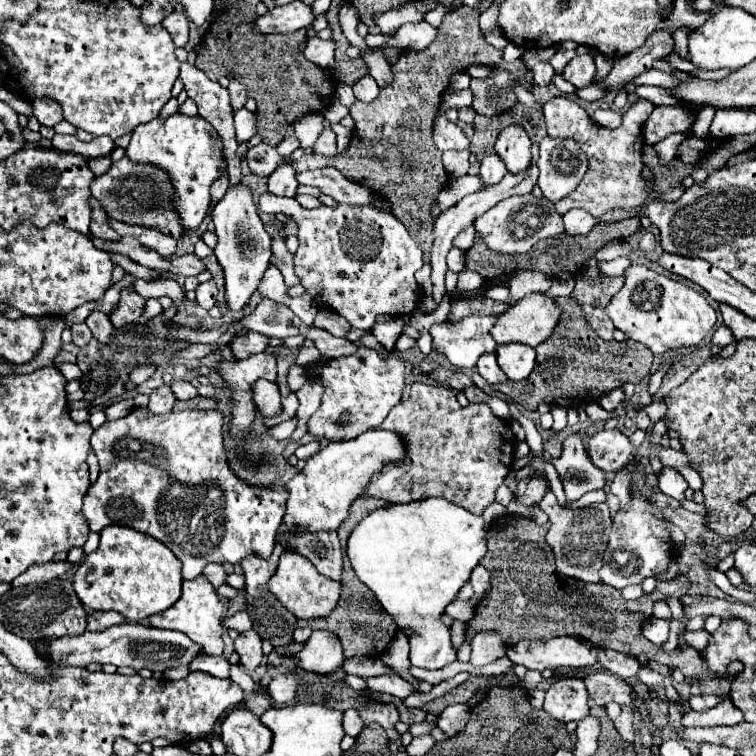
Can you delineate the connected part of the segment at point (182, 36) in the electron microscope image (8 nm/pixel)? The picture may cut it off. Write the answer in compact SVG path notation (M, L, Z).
M171 12L163 20L163 28L171 34L175 46L185 46L189 38L189 20L183 12Z

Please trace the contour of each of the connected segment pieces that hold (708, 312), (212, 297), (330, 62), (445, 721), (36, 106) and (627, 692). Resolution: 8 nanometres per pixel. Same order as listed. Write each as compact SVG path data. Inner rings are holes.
M639 264L625 272L625 286L611 298L605 312L627 338L645 344L653 354L699 346L715 324L715 310L703 294Z
M213 280L209 282L203 282L197 286L195 290L197 294L197 304L205 310L211 310L215 304L217 304L217 296L219 296L219 290L217 290L217 284Z
M319 36L309 38L307 48L305 48L305 56L307 60L311 60L313 64L321 66L325 72L329 72L334 76L335 70L335 42L329 40L321 40Z
M453 704L447 706L439 718L437 718L437 726L447 734L447 736L455 736L457 732L461 732L469 720L469 706L467 704Z
M35 98L33 102L33 114L43 126L55 126L57 122L63 120L63 110L53 102L51 98Z
M597 670L585 676L585 686L589 690L589 696L597 702L597 706L605 706L609 702L617 702L621 706L631 704L631 686L605 670Z

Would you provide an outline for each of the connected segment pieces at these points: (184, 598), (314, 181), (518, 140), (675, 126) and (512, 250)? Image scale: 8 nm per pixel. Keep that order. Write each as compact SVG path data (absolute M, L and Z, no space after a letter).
M201 574L195 580L183 580L183 594L175 606L161 614L153 614L149 618L149 624L153 628L169 628L187 634L193 642L197 642L205 654L221 654L223 652L223 640L221 640L221 620L225 616L221 596L217 594L215 586Z
M325 166L311 172L297 174L299 184L317 186L323 194L335 198L339 204L353 204L353 206L371 206L375 196L367 186L347 180L335 166Z
M509 124L499 132L495 152L503 158L509 172L517 174L531 164L531 138L519 124Z
M657 106L643 126L647 144L657 144L669 134L689 132L693 126L693 112L681 106Z
M533 194L525 196L511 196L495 204L491 210L487 210L483 216L479 216L473 222L477 234L483 238L483 242L501 254L527 254L539 240L551 238L555 234L563 234L563 218L557 214L555 206L551 202L545 202L545 198L535 198Z

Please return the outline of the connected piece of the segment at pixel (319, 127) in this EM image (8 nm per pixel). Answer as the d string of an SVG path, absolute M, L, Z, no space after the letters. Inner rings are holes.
M305 114L295 122L295 132L301 142L301 148L313 148L317 138L323 132L323 114Z

